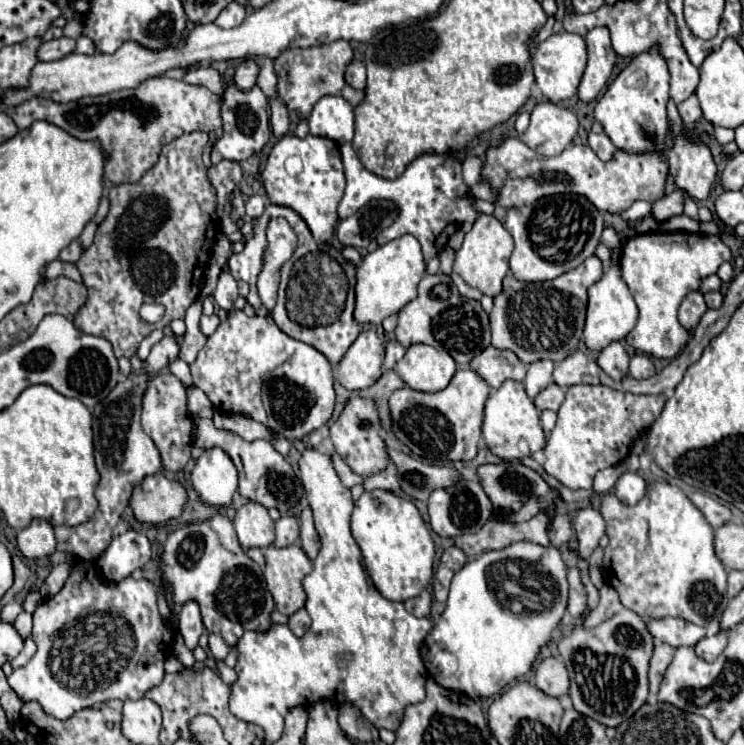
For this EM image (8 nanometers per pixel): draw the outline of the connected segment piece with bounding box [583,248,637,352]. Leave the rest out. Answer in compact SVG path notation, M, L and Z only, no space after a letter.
M615 248L611 252L611 268L601 276L599 282L595 282L589 288L587 322L585 322L583 340L585 340L585 344L587 344L587 348L591 352L601 352L607 344L611 344L611 340L623 340L627 336L627 332L631 332L631 328L637 322L637 306L635 306L635 300L633 300L627 284L621 280L619 256L621 256L621 248Z

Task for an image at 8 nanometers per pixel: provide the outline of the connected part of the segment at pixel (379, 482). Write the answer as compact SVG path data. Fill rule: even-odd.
M389 464L383 472L373 474L369 478L363 480L363 488L365 490L375 490L375 488L383 488L383 490L395 490L397 484L397 468L395 464Z

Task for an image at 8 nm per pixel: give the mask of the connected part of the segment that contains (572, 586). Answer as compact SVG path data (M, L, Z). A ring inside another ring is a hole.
M571 568L567 572L567 582L569 582L567 608L569 608L569 612L571 612L573 618L579 618L587 610L587 604L585 604L585 590L583 590L583 584L581 584L577 568Z

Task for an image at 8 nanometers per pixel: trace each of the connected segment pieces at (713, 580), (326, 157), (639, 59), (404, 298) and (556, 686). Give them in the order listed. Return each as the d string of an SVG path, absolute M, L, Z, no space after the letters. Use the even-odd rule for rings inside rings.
M649 482L647 494L635 506L627 506L619 502L613 492L607 492L601 500L601 514L607 522L609 536L603 558L603 578L619 592L625 608L637 612L641 618L679 616L699 626L707 626L723 610L723 598L727 598L727 572L713 552L713 528L681 488L667 482Z
M285 134L273 146L261 176L269 202L275 206L287 206L295 210L309 226L317 244L325 244L333 238L335 226L339 222L337 204L345 192L343 162L337 142L313 134L305 138L299 138L295 134Z
M659 46L637 54L627 68L609 84L607 92L595 104L595 120L603 126L611 142L623 152L665 152L667 142L667 106L669 100L669 72Z
M399 236L375 252L367 254L357 266L355 284L355 320L359 324L381 324L389 314L397 314L405 304L417 298L417 284L425 274L425 260L415 236Z
M545 658L535 670L535 686L549 696L561 696L569 690L569 674L557 658Z

